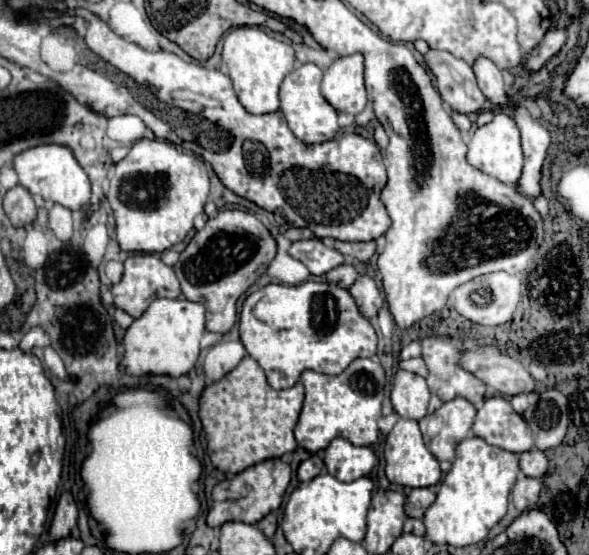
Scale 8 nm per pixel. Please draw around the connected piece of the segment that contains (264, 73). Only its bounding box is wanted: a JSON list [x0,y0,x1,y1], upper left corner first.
[222,26,296,114]

